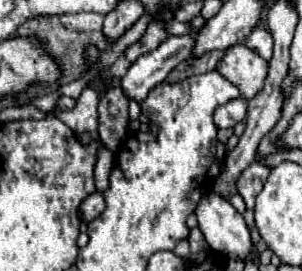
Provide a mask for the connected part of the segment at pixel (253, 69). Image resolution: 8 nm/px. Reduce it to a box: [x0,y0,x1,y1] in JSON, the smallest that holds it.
[216,43,268,99]

